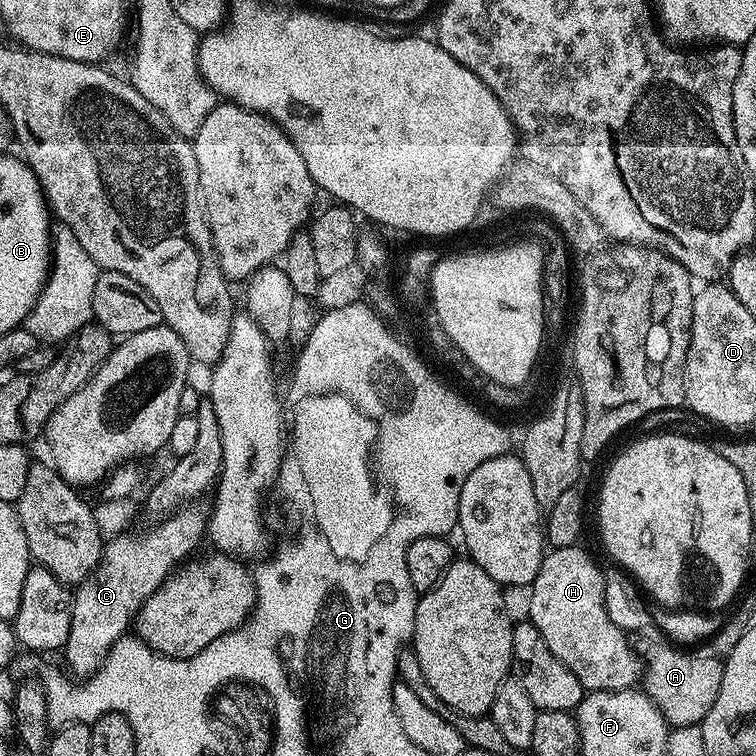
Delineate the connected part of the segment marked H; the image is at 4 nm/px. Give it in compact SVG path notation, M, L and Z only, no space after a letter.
M583 547L552 548L545 551L544 560L538 566L538 574L532 579L528 596L527 619L542 634L546 646L582 682L588 692L617 692L623 688L636 688L642 676L642 660L632 653L629 637L610 620L603 597L604 572L586 553Z

